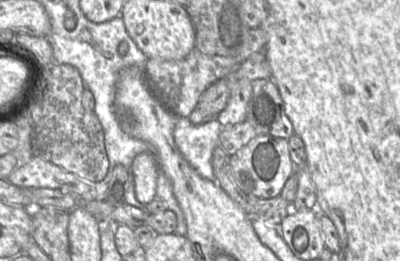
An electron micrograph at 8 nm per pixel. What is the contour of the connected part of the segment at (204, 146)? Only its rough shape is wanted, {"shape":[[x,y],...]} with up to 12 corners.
{"shape":[[175,117],[174,141],[205,179],[216,181],[212,152],[223,125]]}

